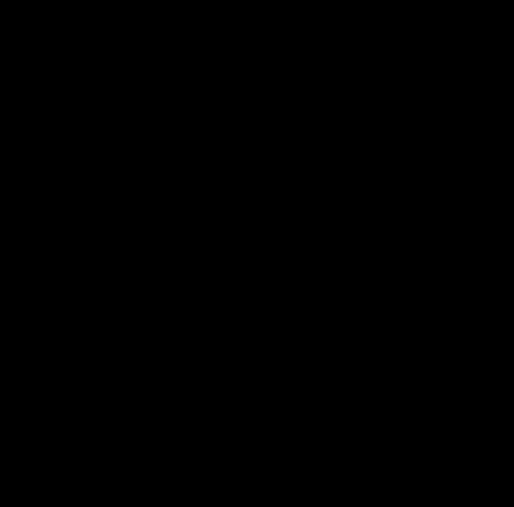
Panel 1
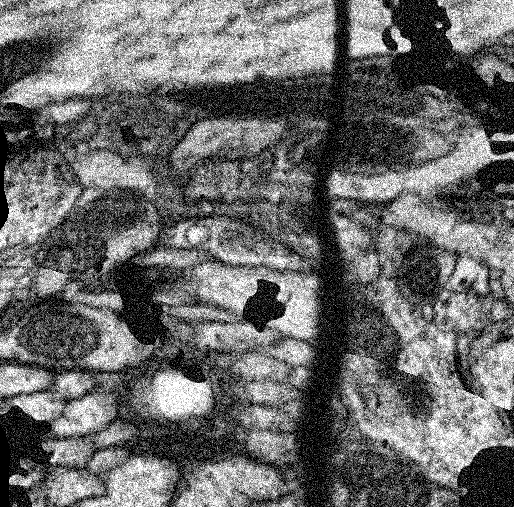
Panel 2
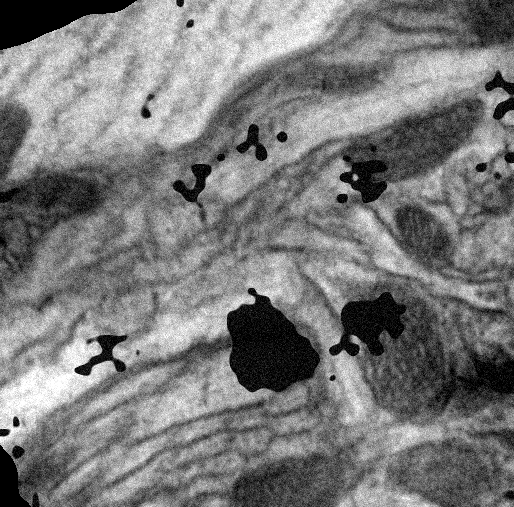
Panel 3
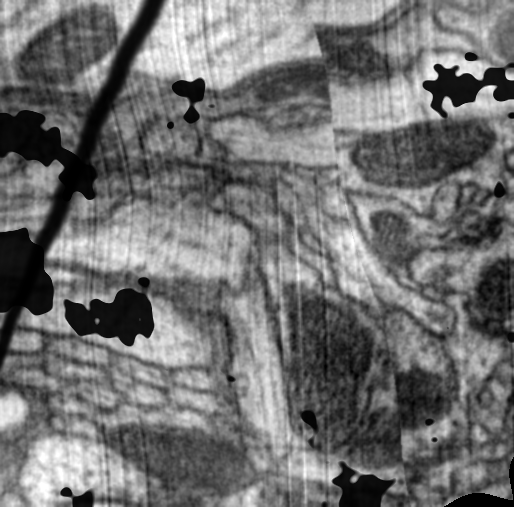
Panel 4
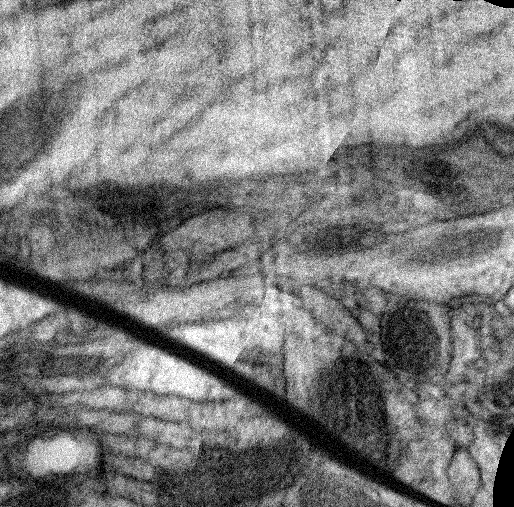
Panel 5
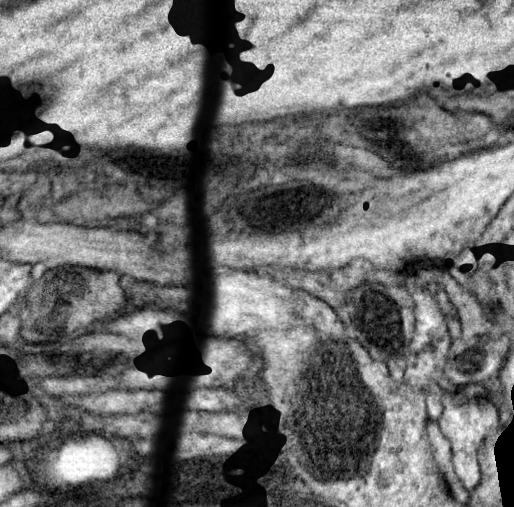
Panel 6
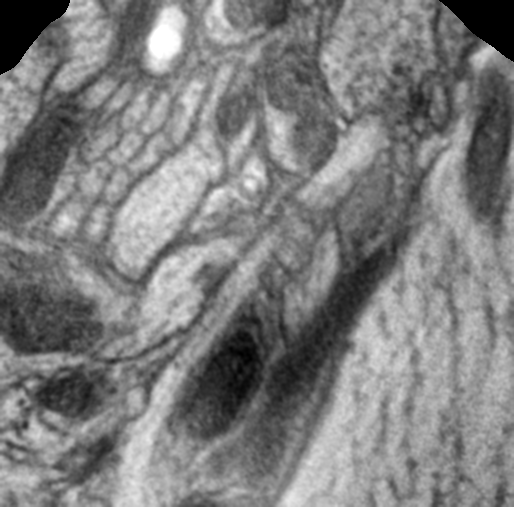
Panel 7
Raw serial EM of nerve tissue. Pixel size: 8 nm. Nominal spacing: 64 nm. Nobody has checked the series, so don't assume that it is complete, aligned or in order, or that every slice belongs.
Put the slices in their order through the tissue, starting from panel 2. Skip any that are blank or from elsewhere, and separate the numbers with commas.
2, 7, 6, 5, 3, 4

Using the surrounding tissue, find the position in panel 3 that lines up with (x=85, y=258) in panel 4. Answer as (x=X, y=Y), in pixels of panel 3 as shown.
(x=154, y=354)

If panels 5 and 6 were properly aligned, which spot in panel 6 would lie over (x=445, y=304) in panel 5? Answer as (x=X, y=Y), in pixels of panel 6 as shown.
(x=400, y=272)

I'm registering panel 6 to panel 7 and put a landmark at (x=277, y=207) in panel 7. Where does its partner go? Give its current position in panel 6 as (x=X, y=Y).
(x=169, y=285)

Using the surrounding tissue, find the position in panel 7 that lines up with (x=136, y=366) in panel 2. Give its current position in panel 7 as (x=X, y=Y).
(x=196, y=29)

